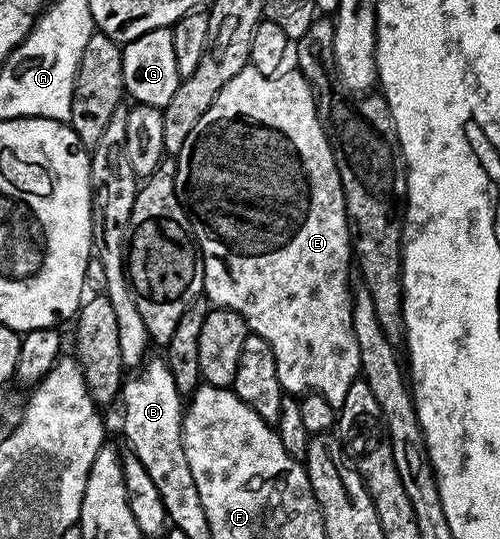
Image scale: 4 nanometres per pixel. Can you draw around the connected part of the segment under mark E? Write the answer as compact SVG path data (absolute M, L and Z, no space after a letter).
M251 65L242 69L242 73L238 73L238 77L230 77L230 81L226 81L226 85L222 85L222 93L218 93L218 97L214 97L214 105L210 105L210 109L206 109L206 113L202 113L202 117L198 117L198 125L194 125L194 129L190 129L190 137L186 137L186 142L182 144L182 149L174 156L176 160L176 176L174 176L174 189L178 201L184 207L186 217L192 226L192 233L196 236L196 246L200 248L200 253L204 261L204 290L209 304L212 307L225 307L234 313L238 313L246 321L249 332L258 337L262 337L270 345L270 349L274 349L274 365L278 365L278 381L285 392L292 397L300 397L305 393L313 391L322 397L326 397L326 401L330 401L330 405L340 408L342 401L346 401L346 389L350 389L350 385L354 385L354 381L360 375L360 358L358 357L358 341L354 341L354 321L352 320L352 293L353 284L348 284L348 278L354 275L354 248L351 244L352 233L348 222L348 214L346 213L346 201L344 200L344 190L342 189L342 181L340 174L336 168L336 158L332 152L332 146L328 144L328 134L324 132L324 125L320 122L320 114L316 108L316 92L308 83L308 78L301 75L299 70L288 69L276 76L275 79L270 77L262 77L262 73L258 73L258 69L254 69Z

